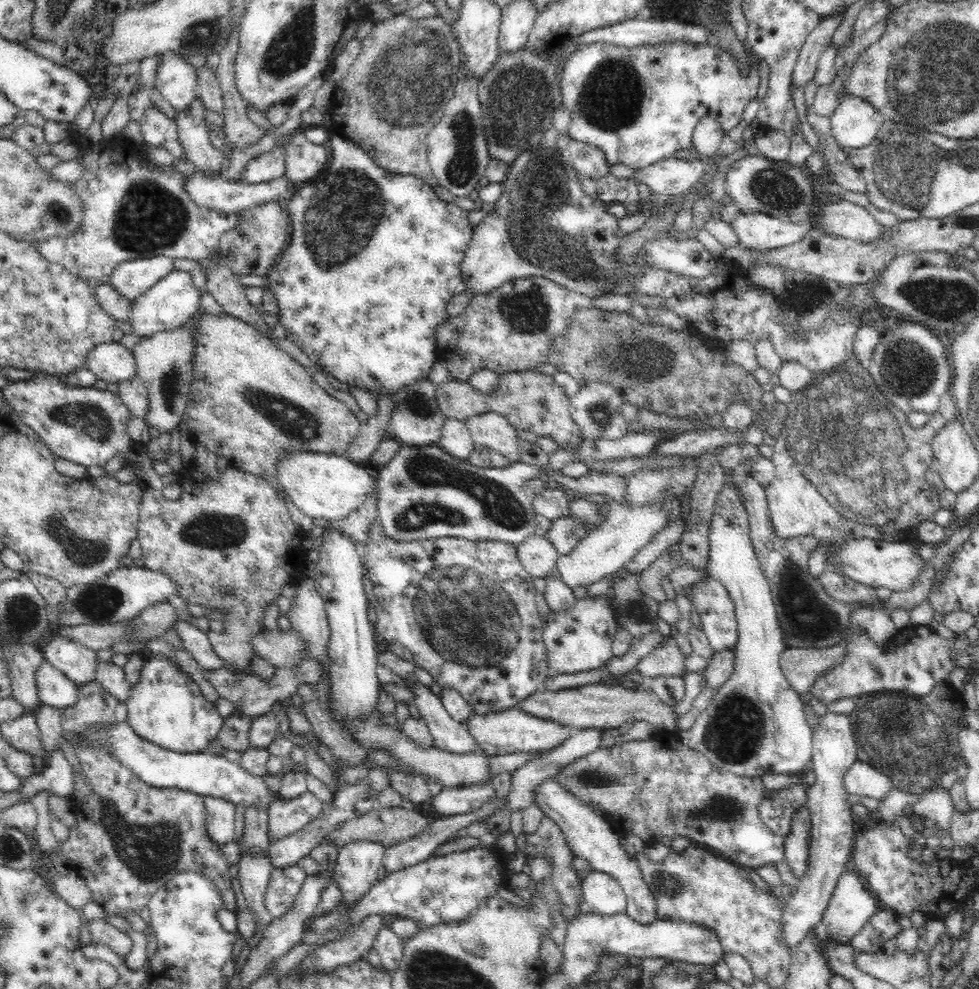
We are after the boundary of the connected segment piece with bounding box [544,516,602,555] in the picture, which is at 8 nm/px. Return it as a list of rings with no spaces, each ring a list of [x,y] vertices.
[[[570,516],[558,518],[558,520],[552,521],[552,526],[548,530],[548,541],[552,542],[552,545],[556,547],[558,554],[565,555],[574,550],[574,547],[578,545],[580,540],[586,538],[586,534],[590,530],[598,528],[602,523],[596,525],[584,525],[584,523],[576,523]]]

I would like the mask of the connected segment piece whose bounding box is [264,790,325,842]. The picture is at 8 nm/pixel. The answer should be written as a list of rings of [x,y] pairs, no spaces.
[[[308,790],[290,800],[279,797],[268,806],[264,815],[268,818],[268,839],[272,842],[294,834],[316,818],[324,806],[325,804]]]

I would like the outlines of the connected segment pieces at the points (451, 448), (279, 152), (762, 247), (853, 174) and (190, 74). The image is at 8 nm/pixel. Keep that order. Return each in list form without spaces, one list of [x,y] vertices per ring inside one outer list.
[[[446,417],[440,440],[436,444],[452,457],[466,460],[474,451],[475,442],[465,422]]]
[[[283,142],[276,145],[272,150],[262,153],[256,158],[252,158],[246,164],[246,170],[244,170],[240,182],[259,183],[284,175],[286,170],[284,150],[286,150],[286,144]]]
[[[739,211],[730,223],[739,244],[755,251],[770,251],[802,240],[812,229],[810,221],[785,221],[762,212]]]
[[[808,106],[806,110],[806,118],[819,138],[825,164],[834,174],[835,182],[846,190],[866,194],[866,181],[847,159],[846,150],[836,142],[831,130],[831,118],[820,117],[812,106]]]
[[[166,52],[160,56],[163,62],[158,67],[154,87],[176,111],[185,110],[199,96],[197,70],[181,54]]]

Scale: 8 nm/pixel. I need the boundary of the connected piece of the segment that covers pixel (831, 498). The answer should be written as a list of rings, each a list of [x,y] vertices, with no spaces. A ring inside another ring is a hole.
[[[852,352],[842,365],[833,371],[813,373],[810,382],[804,389],[792,394],[791,401],[787,404],[787,417],[783,422],[781,433],[776,437],[773,445],[774,454],[770,459],[775,467],[775,478],[765,487],[769,516],[774,531],[783,540],[792,540],[798,536],[814,536],[819,544],[827,544],[830,551],[828,568],[841,574],[841,570],[835,564],[835,554],[842,544],[850,540],[872,539],[886,542],[912,542],[915,537],[916,526],[922,520],[933,519],[934,512],[941,509],[938,494],[932,491],[926,481],[926,470],[934,468],[934,454],[931,440],[942,430],[948,421],[942,417],[939,411],[928,415],[928,420],[918,428],[912,427],[907,420],[907,414],[900,411],[878,389],[878,385],[870,376],[868,370],[862,367],[858,357]]]

